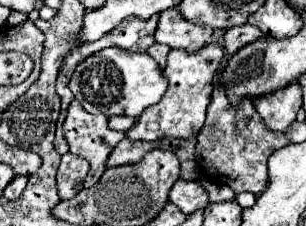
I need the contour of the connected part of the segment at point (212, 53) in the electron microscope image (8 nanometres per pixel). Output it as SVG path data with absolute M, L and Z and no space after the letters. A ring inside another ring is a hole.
M209 44L197 50L195 54L171 50L167 58L167 66L163 68L163 76L169 82L169 88L161 102L155 106L149 106L135 122L135 126L125 132L125 138L129 140L147 140L155 142L161 138L191 138L195 136L205 122L205 112L211 102L213 92L213 78L219 72L223 64L225 50L219 44Z

